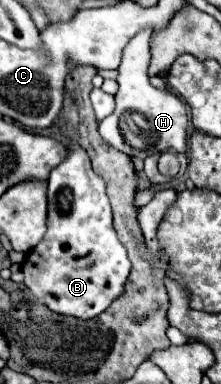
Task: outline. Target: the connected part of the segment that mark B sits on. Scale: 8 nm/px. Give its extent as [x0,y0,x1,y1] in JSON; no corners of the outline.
[22,91,130,319]

